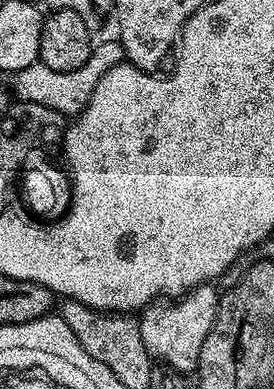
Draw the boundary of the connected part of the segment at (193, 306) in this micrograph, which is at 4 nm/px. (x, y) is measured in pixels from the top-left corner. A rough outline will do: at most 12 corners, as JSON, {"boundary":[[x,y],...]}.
{"boundary":[[201,285],[139,312],[153,360],[195,372],[218,291]]}

